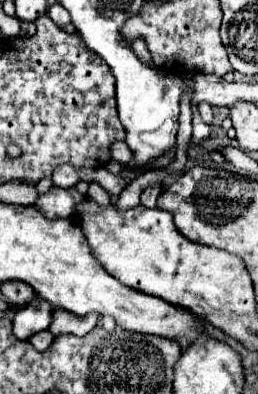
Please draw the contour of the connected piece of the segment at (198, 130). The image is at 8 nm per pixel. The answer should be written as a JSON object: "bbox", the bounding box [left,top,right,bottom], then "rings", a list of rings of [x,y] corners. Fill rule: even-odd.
{"bbox":[192,103,210,143],"rings":[[[192,103],[192,115],[194,115],[194,143],[204,141],[210,135],[210,125],[206,125],[198,113],[198,107]]]}

